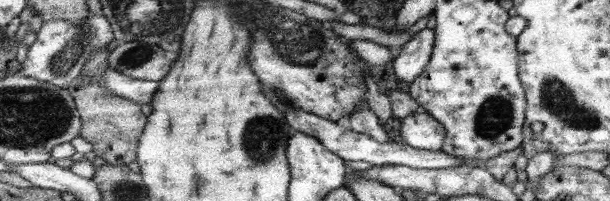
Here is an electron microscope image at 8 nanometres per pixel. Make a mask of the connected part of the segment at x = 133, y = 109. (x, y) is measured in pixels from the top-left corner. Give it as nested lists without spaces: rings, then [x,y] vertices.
[[[106,47],[94,53],[72,85],[71,94],[76,100],[81,117],[81,137],[93,145],[93,151],[110,165],[129,165],[137,161],[137,147],[148,125],[148,119],[140,110],[141,104],[125,97],[114,95],[113,91],[97,82],[101,71],[109,67],[109,52]]]

